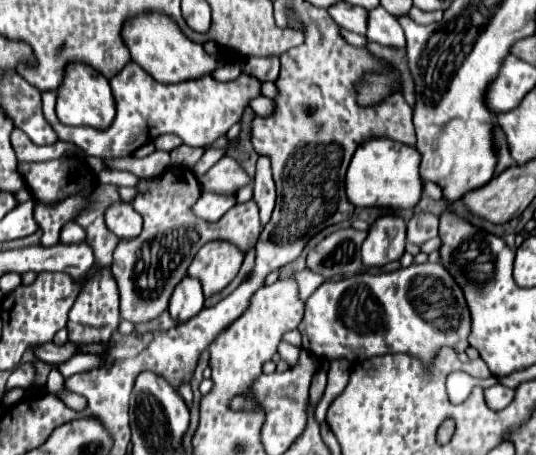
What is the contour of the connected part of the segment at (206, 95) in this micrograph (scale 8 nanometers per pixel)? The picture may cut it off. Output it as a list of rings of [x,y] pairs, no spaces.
[[[129,62],[117,76],[109,80],[115,102],[117,116],[109,130],[101,132],[89,126],[65,126],[57,120],[55,105],[56,91],[43,92],[43,114],[45,120],[53,126],[59,140],[73,142],[83,148],[87,156],[97,158],[123,158],[131,156],[139,146],[153,142],[161,134],[177,134],[187,146],[211,146],[219,136],[227,134],[227,130],[241,120],[249,102],[261,96],[261,80],[251,74],[241,74],[231,82],[219,82],[211,76],[199,78],[195,82],[179,82],[179,84],[159,84],[153,80],[139,64]]]

